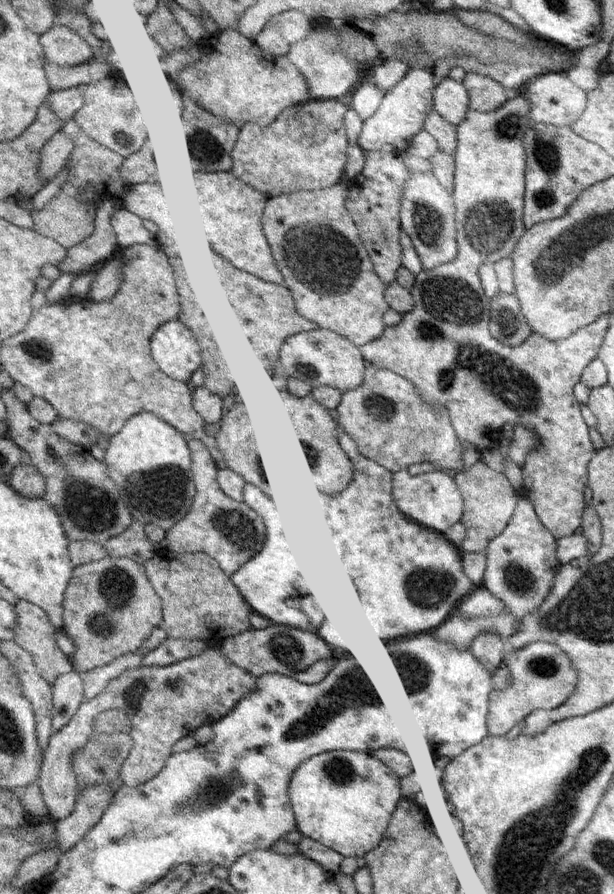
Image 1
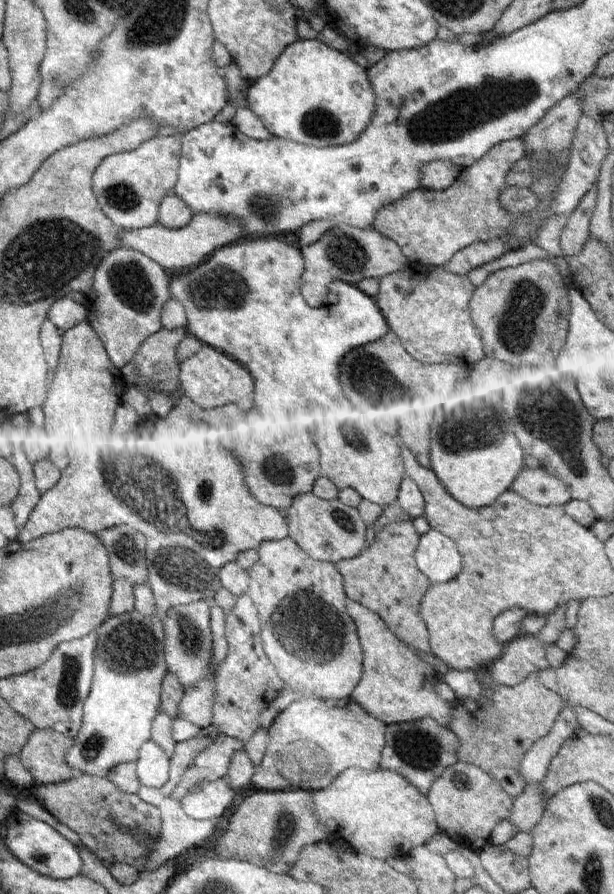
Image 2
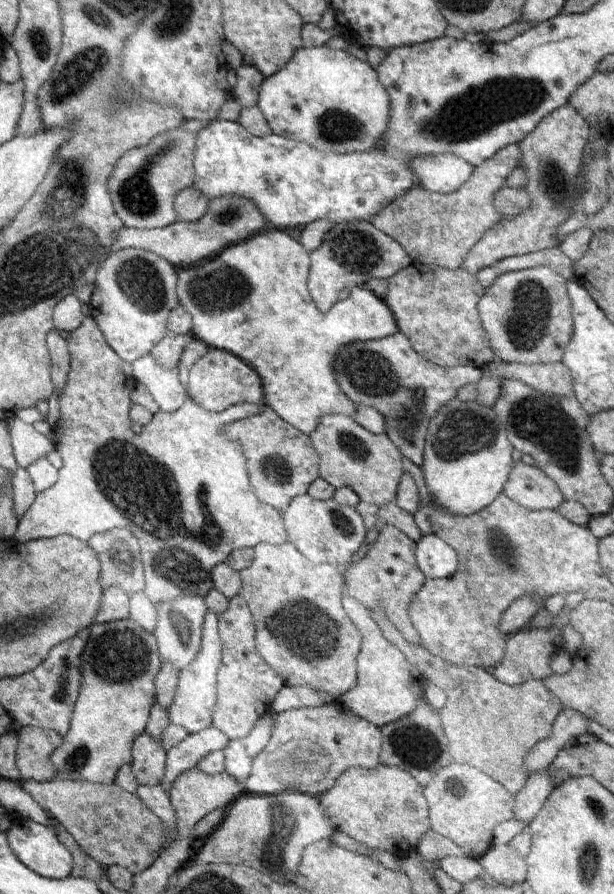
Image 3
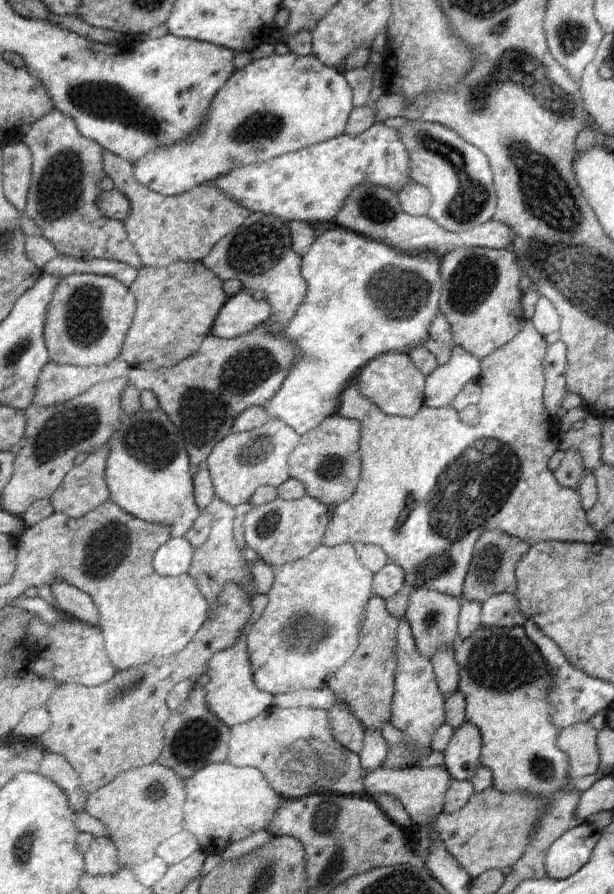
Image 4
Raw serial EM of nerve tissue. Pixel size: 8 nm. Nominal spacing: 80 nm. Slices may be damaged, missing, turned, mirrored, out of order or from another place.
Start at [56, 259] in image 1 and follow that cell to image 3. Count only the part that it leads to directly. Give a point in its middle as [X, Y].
[611, 682]

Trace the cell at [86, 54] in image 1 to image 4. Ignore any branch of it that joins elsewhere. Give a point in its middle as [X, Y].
[100, 859]

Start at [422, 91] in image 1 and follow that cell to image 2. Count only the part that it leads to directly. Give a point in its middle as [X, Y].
[212, 764]

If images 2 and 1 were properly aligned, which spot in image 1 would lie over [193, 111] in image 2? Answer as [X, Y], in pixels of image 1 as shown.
[474, 763]

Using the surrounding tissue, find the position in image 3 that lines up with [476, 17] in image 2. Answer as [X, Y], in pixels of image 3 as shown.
[483, 16]

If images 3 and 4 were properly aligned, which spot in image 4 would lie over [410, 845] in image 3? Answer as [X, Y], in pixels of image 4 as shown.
[203, 845]

